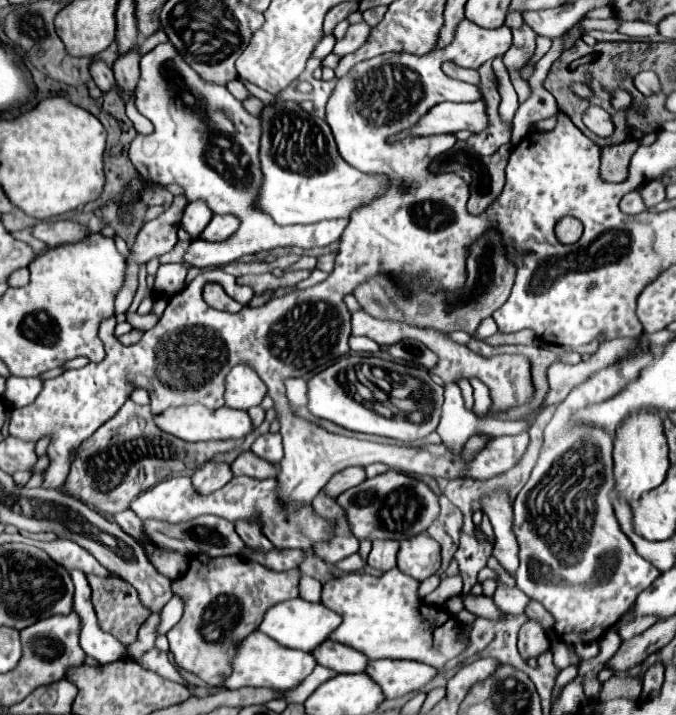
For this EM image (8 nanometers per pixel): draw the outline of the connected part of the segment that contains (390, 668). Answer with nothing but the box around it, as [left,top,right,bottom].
[365,660,437,698]

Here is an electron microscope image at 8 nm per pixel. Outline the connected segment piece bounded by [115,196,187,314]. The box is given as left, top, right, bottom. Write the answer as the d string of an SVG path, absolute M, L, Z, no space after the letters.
M175 196L173 202L171 202L171 206L169 206L163 214L159 214L155 220L147 222L147 224L139 230L139 234L137 234L133 246L131 246L129 258L127 258L125 282L123 282L123 286L119 288L119 292L117 292L117 296L115 296L115 314L125 314L125 312L129 310L129 306L131 306L131 302L133 302L133 296L135 296L135 290L137 290L137 274L139 274L139 268L141 268L143 264L147 264L151 258L159 258L159 256L163 256L163 254L167 254L167 252L177 244L177 230L179 230L179 224L181 224L181 216L183 216L185 206L187 206L187 198L185 198L185 196Z

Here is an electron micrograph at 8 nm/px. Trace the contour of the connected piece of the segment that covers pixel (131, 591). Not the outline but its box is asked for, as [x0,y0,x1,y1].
[87,574,151,646]

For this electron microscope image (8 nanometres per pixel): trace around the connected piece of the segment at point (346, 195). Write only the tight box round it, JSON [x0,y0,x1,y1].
[255,98,387,226]

